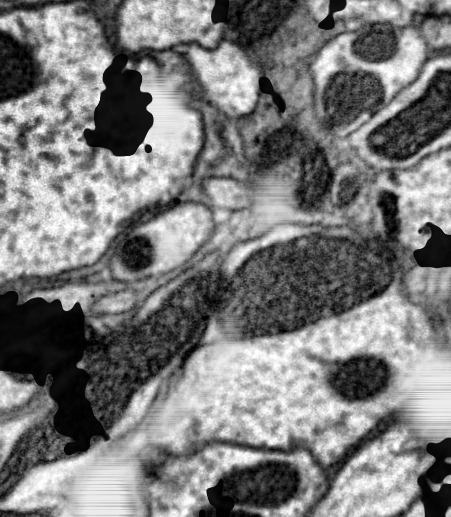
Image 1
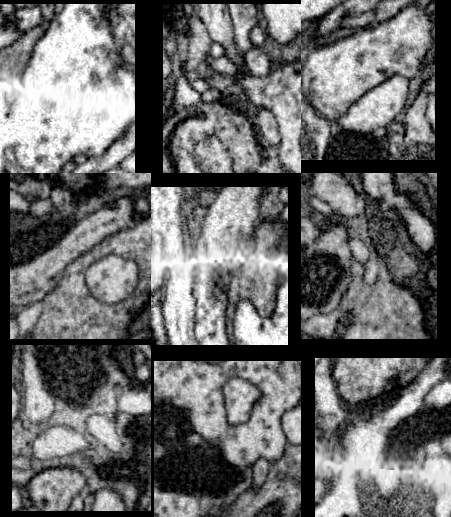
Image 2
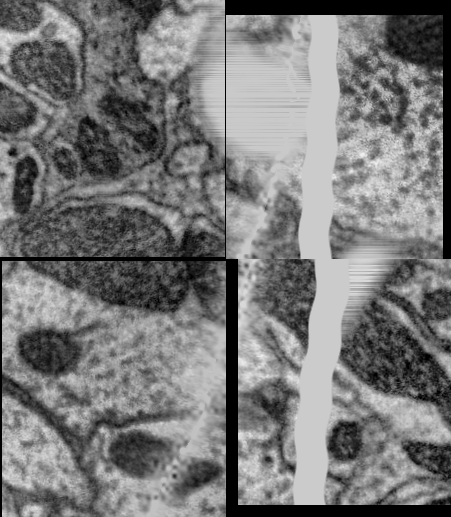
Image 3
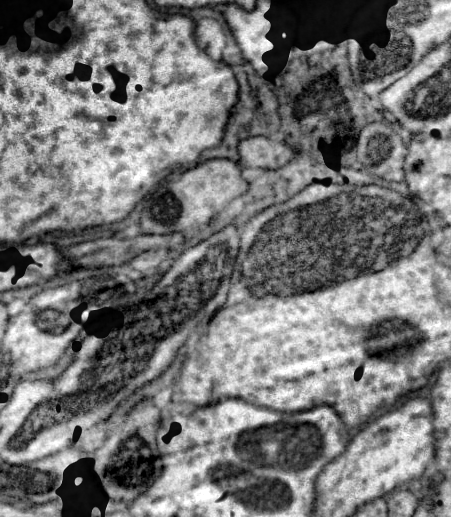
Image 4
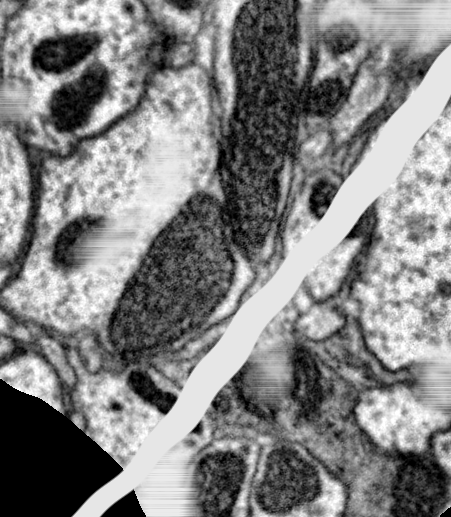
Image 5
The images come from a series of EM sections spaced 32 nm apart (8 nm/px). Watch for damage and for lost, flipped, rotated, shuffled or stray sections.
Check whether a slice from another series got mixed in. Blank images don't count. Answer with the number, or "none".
2

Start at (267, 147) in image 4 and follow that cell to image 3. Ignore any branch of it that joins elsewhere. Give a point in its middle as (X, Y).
(191, 160)

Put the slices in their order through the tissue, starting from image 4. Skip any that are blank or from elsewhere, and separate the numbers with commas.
4, 1, 3, 5

